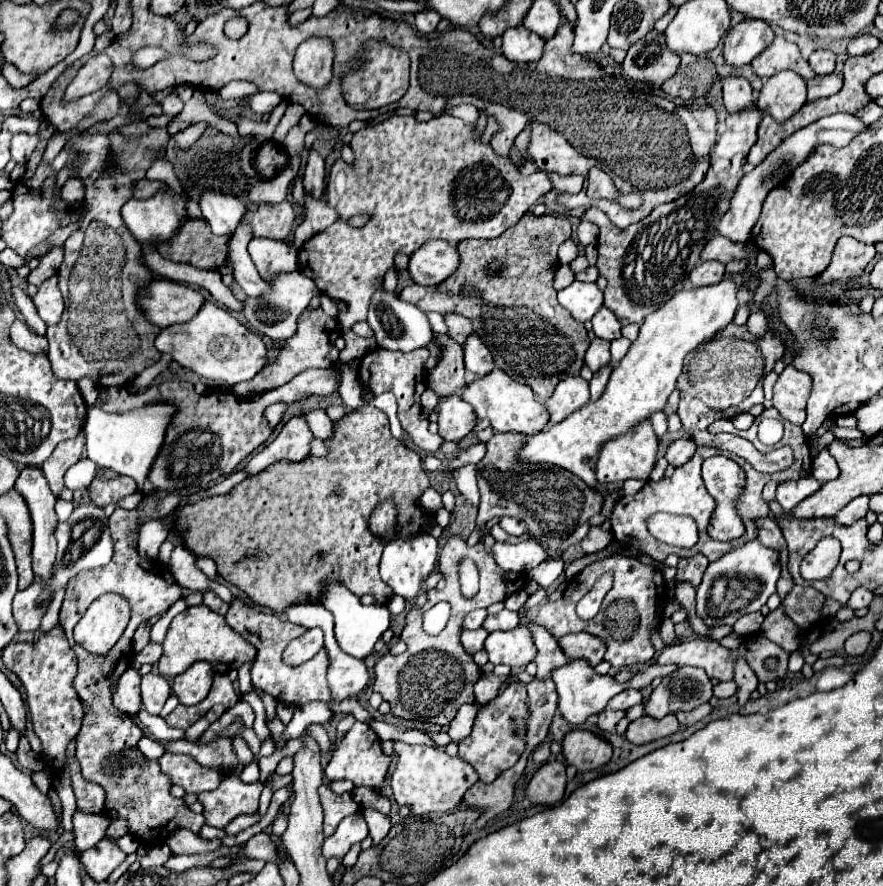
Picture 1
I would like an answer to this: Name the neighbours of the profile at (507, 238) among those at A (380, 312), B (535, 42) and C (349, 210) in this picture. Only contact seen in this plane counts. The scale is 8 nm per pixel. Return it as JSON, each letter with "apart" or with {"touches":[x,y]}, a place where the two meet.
{"A":{"touches":[412,304]},"B":"apart","C":{"touches":[500,233]}}

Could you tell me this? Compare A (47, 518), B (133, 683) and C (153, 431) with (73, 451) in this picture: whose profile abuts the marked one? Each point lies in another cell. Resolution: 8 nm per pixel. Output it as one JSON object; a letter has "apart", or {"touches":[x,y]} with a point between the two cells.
{"A":{"touches":[48,483]},"B":"apart","C":{"touches":[84,443]}}

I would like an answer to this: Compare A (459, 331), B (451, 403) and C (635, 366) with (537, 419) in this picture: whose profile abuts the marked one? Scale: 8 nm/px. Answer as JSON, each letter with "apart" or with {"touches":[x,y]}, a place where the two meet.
{"A":"apart","B":{"touches":[470,404]},"C":{"touches":[535,432]}}

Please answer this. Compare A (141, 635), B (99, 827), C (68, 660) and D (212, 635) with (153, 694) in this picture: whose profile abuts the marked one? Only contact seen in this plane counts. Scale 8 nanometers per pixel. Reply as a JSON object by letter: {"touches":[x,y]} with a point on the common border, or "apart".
{"A":"apart","B":"apart","C":"apart","D":{"touches":[162,675]}}

